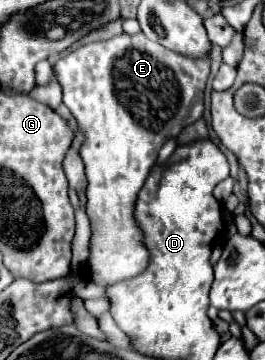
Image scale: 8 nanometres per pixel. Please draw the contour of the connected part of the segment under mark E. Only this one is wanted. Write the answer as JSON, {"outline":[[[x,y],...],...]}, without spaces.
{"outline":[[[137,32],[137,34],[119,34],[119,36],[113,36],[109,40],[103,40],[103,42],[91,42],[87,46],[81,46],[77,48],[75,52],[71,52],[69,56],[61,58],[57,64],[55,64],[55,70],[57,70],[57,78],[59,78],[59,84],[63,88],[63,104],[71,110],[71,114],[75,116],[77,124],[79,124],[79,130],[83,132],[85,140],[83,140],[83,146],[79,150],[81,158],[83,158],[83,164],[85,164],[85,176],[89,180],[87,184],[87,214],[89,214],[89,220],[91,220],[91,258],[89,258],[89,266],[91,266],[91,272],[93,272],[93,282],[99,284],[99,286],[105,286],[105,284],[113,284],[113,282],[119,282],[119,280],[125,280],[125,278],[131,278],[131,276],[137,276],[139,272],[145,270],[147,266],[147,260],[149,260],[149,254],[147,254],[147,248],[143,246],[141,242],[141,230],[135,226],[135,220],[133,220],[133,206],[135,206],[135,200],[137,200],[137,192],[141,190],[147,174],[149,174],[149,168],[157,162],[157,152],[159,148],[163,146],[165,140],[173,138],[173,136],[179,136],[179,132],[187,126],[187,124],[193,124],[195,120],[199,120],[203,116],[203,90],[205,90],[205,84],[207,84],[207,76],[209,76],[209,60],[191,60],[191,58],[185,58],[185,56],[179,56],[167,48],[163,48],[161,44],[149,40],[143,32]]]}

